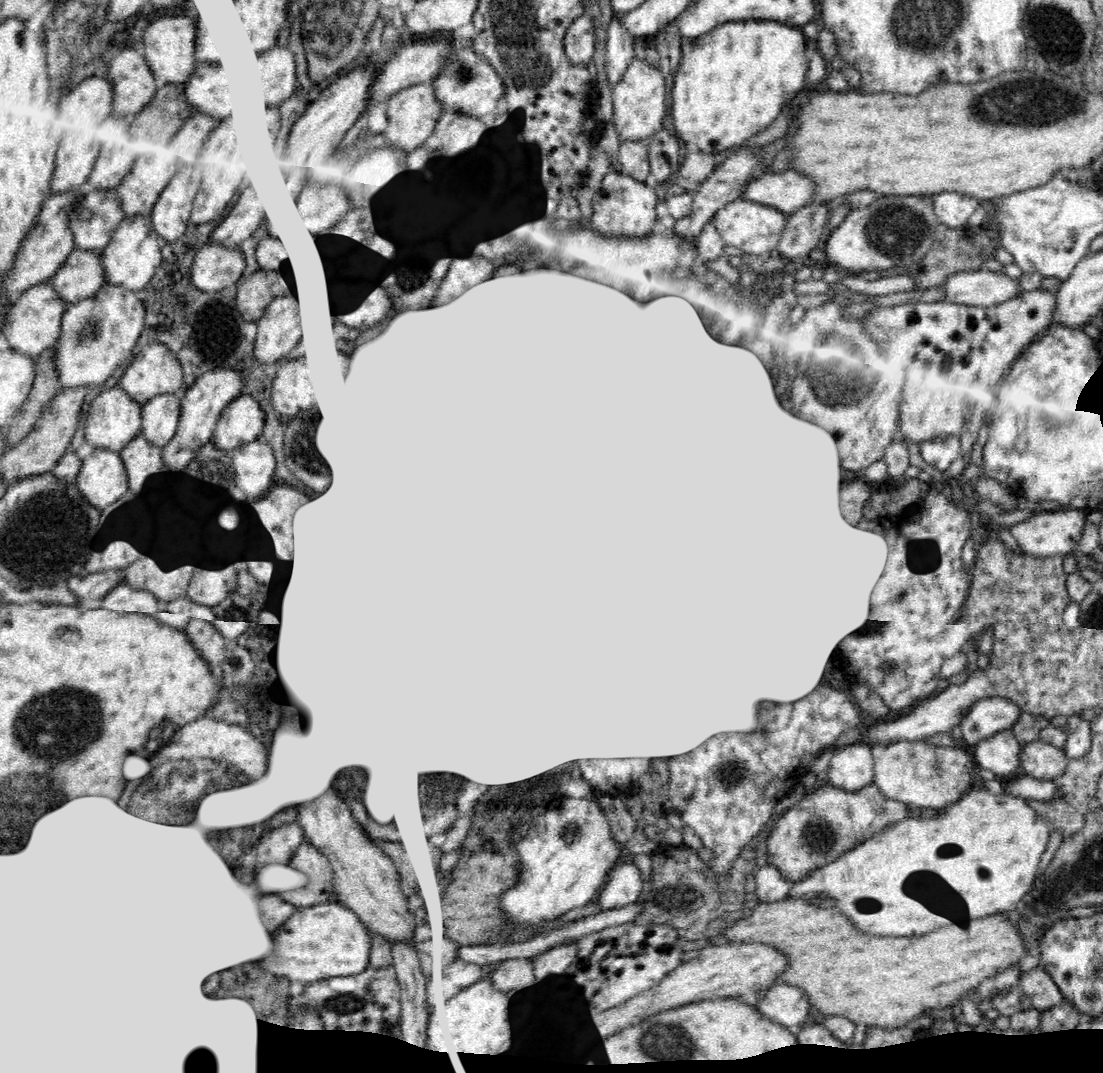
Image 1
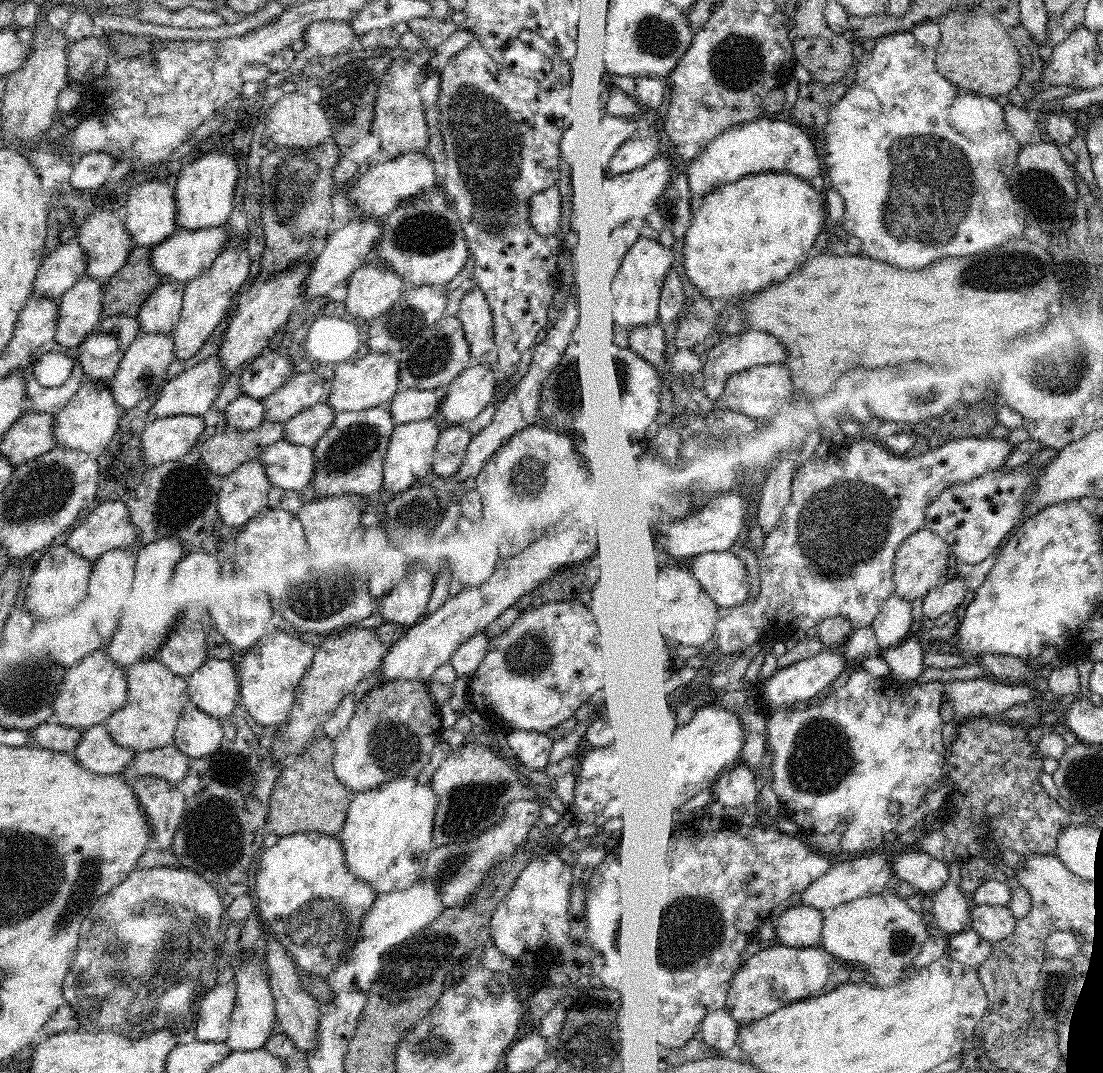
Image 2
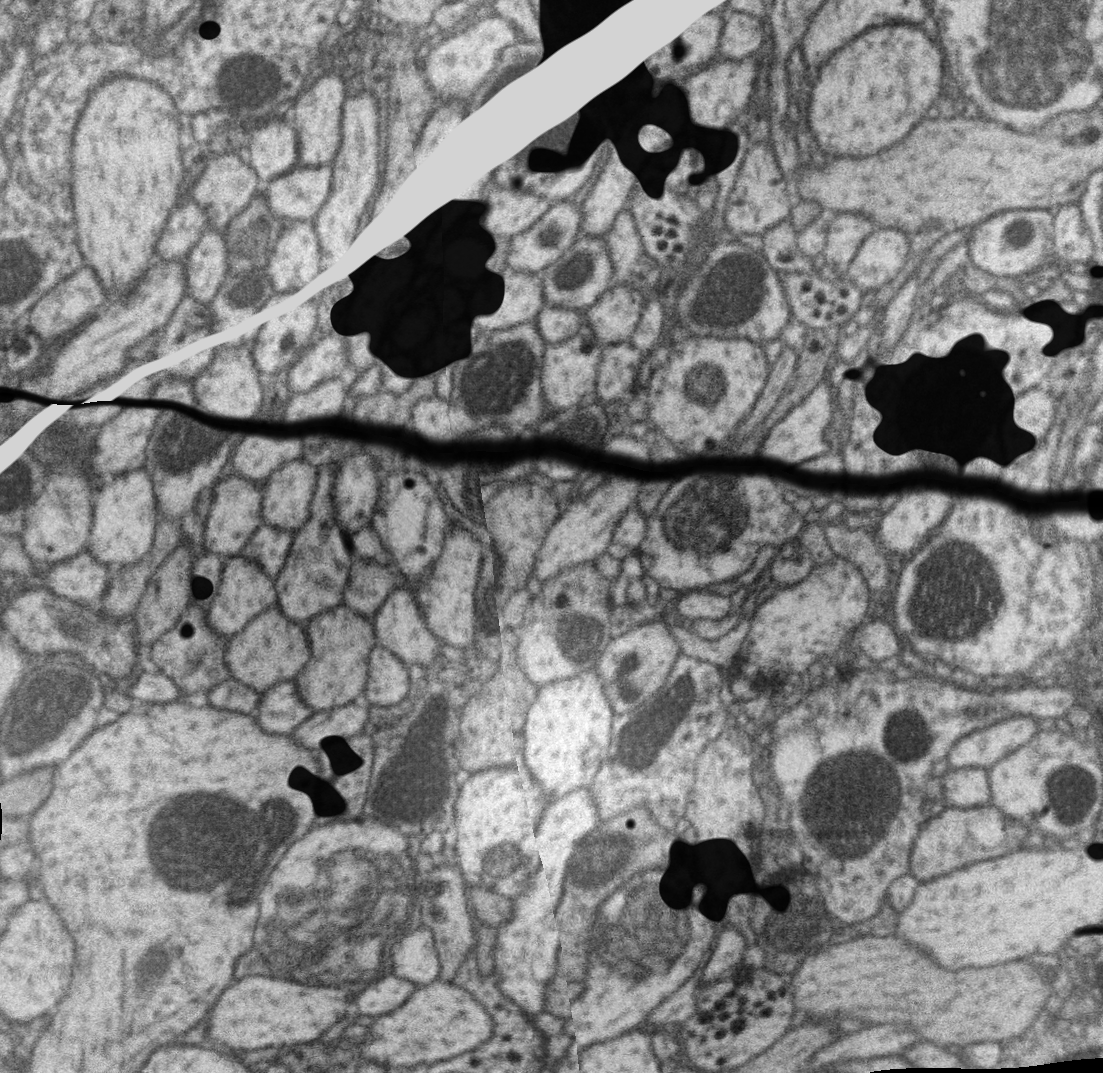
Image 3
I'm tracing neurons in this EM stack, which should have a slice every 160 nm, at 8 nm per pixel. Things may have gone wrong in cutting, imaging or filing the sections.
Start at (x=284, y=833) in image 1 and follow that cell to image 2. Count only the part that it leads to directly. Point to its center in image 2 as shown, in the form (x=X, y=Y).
(x=214, y=1009)

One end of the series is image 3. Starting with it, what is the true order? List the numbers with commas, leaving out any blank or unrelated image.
3, 2, 1

